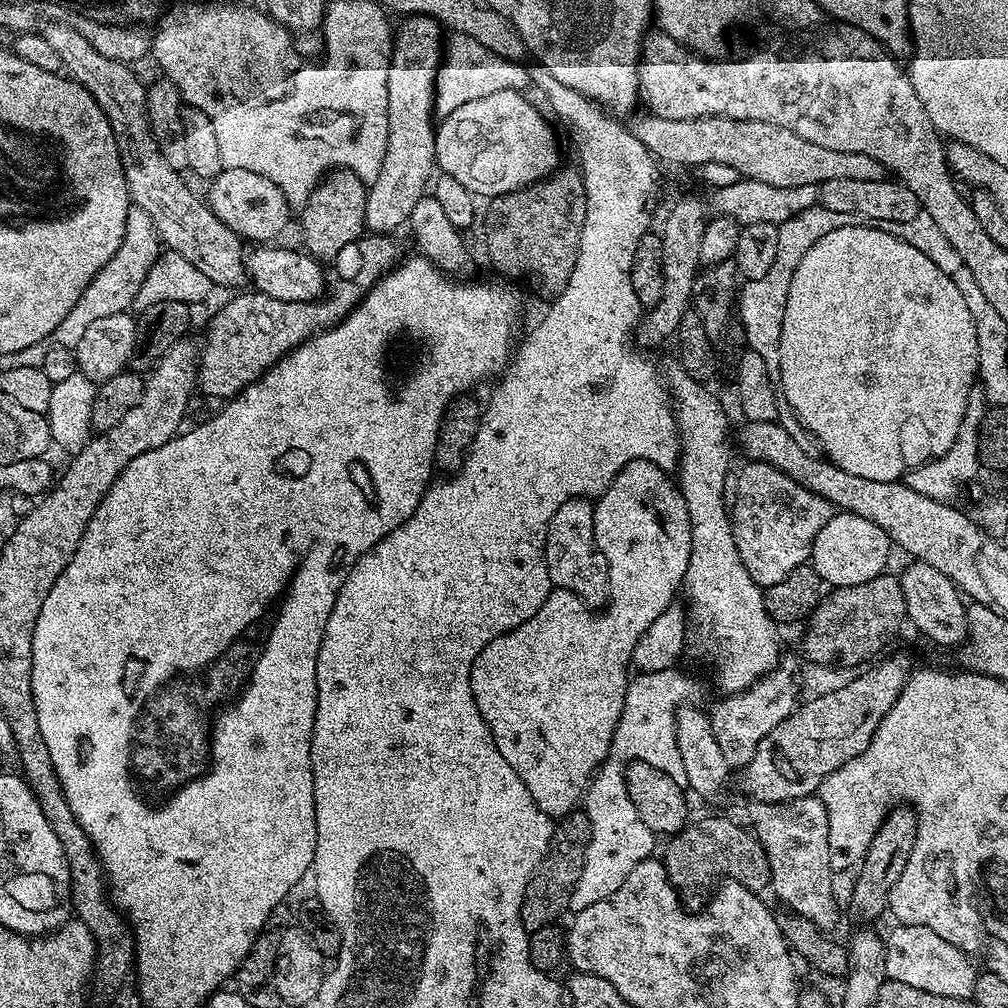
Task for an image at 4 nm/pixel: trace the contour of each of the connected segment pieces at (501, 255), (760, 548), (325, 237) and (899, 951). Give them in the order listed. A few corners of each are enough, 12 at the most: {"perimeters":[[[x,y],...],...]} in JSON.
{"perimeters":[[[579,167],[487,201],[493,266],[559,296],[586,222]],[[772,464],[736,476],[736,549],[761,590],[809,563],[834,506]],[[333,168],[299,209],[303,247],[336,256],[360,240],[367,187]],[[895,925],[884,975],[969,999],[978,968],[934,930]]]}

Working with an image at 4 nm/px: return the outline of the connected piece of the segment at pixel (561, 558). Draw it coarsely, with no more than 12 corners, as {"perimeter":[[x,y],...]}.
{"perimeter":[[588,498],[550,518],[544,561],[550,582],[586,607],[610,595],[610,560]]}

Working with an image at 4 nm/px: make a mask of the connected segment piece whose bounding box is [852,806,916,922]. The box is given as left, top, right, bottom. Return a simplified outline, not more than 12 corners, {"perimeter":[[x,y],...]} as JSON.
{"perimeter":[[911,807],[888,811],[858,865],[852,912],[889,911],[914,850]]}

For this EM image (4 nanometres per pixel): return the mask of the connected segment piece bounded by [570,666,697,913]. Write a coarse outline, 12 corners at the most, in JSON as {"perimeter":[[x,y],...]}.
{"perimeter":[[679,667],[628,681],[608,756],[582,811],[591,826],[573,913],[610,898],[656,833],[624,770],[676,742],[695,701]]}

